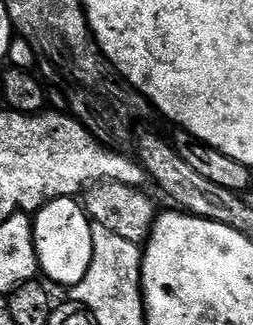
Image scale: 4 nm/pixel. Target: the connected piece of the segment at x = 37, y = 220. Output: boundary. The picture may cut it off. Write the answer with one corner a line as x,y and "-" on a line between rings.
76,198
53,199
35,212
33,220
33,240
37,250
37,265
40,274
50,284
58,283
65,289
72,289
87,277
87,269
93,256
91,229
93,223
84,206

